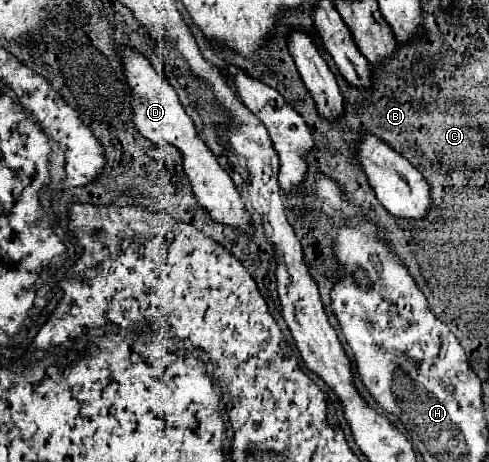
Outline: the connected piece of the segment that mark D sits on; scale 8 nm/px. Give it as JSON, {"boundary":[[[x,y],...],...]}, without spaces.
{"boundary":[[[127,48],[127,50],[121,50],[121,56],[123,56],[123,72],[127,76],[129,86],[133,88],[133,122],[135,122],[137,130],[155,144],[165,140],[165,142],[175,144],[181,150],[183,168],[185,168],[185,174],[187,174],[187,178],[191,182],[195,198],[197,198],[199,206],[203,206],[211,214],[213,220],[235,226],[235,228],[239,228],[243,232],[249,232],[251,218],[243,208],[241,196],[235,190],[233,180],[217,164],[217,158],[205,146],[205,142],[197,136],[193,120],[185,114],[181,102],[177,100],[175,90],[169,86],[167,80],[159,80],[159,76],[151,68],[149,60],[143,58],[139,52],[133,52],[133,50]]]}

